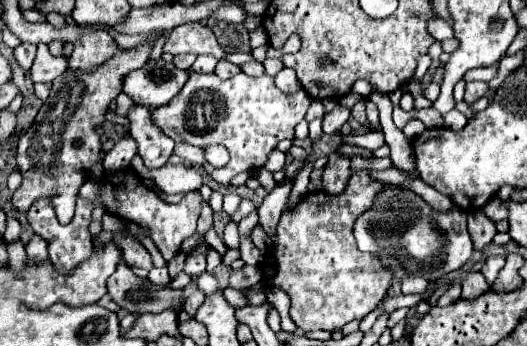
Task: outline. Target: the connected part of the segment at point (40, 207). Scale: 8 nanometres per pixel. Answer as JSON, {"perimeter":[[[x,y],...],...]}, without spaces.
{"perimeter":[[[42,197],[38,201],[34,201],[34,205],[26,211],[26,217],[28,217],[28,223],[32,225],[34,233],[38,233],[40,237],[46,239],[48,243],[48,253],[50,253],[50,261],[52,265],[56,267],[58,273],[64,273],[68,275],[70,271],[74,271],[76,265],[80,265],[82,261],[86,261],[94,247],[92,247],[92,241],[90,241],[90,233],[88,233],[88,225],[90,225],[90,215],[94,211],[96,203],[94,201],[88,201],[88,199],[82,199],[78,197],[76,199],[76,213],[74,213],[74,219],[68,223],[68,225],[60,225],[58,219],[56,219],[56,213],[54,213],[54,205],[48,197]]]}

